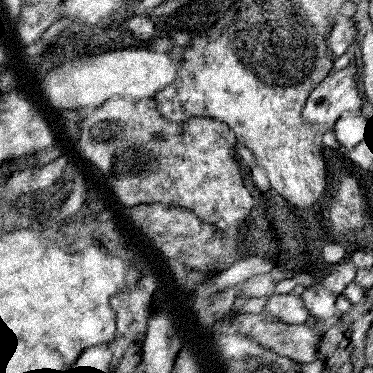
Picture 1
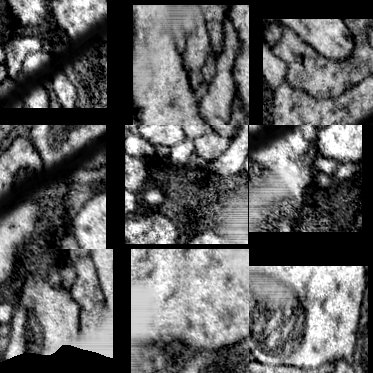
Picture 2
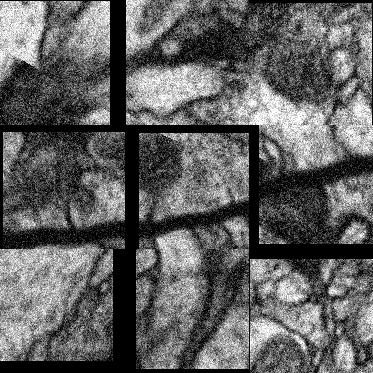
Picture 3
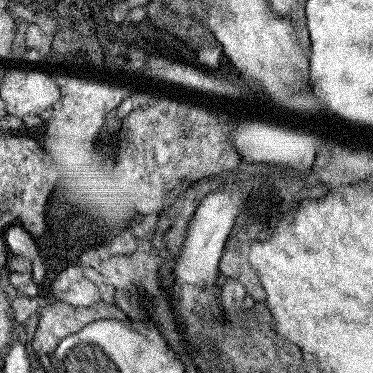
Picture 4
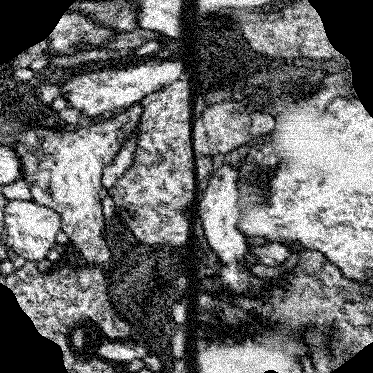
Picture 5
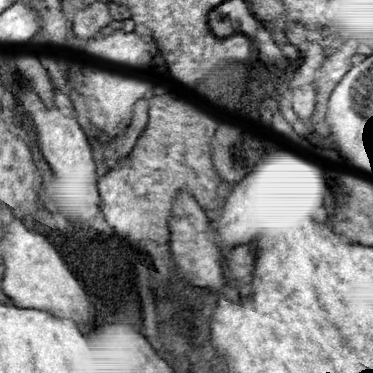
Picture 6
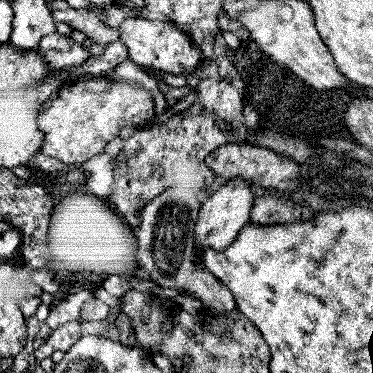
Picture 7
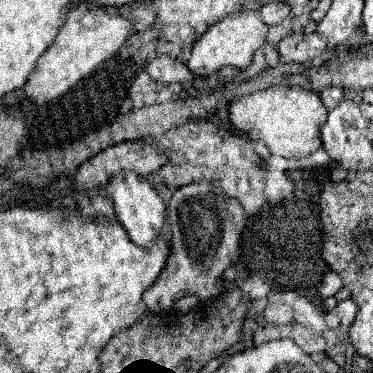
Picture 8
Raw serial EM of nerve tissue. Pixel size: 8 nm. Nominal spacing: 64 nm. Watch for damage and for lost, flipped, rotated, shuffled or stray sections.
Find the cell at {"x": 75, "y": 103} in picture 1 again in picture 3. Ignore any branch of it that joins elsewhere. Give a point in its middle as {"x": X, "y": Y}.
{"x": 161, "y": 89}

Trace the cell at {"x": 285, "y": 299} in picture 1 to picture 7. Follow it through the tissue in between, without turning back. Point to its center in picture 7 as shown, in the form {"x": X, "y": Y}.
{"x": 95, "y": 310}

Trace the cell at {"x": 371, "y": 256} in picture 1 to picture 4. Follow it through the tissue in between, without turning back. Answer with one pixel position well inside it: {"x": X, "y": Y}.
{"x": 19, "y": 241}

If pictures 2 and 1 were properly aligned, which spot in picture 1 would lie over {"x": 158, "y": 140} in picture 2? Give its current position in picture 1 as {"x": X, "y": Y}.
{"x": 293, "y": 304}

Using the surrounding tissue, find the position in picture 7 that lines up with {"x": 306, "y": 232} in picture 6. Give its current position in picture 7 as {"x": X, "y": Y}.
{"x": 249, "y": 288}

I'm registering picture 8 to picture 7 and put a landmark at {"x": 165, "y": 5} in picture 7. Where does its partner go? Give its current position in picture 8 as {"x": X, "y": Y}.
{"x": 217, "y": 6}

